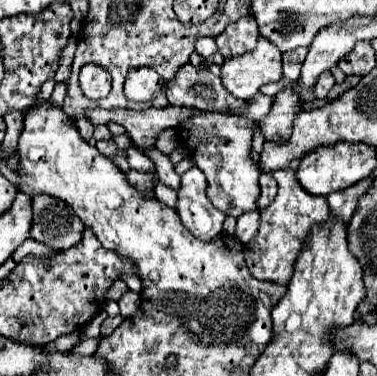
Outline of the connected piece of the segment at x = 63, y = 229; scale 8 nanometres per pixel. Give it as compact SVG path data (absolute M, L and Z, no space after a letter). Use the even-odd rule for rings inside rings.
M34 195L32 215L30 237L54 249L72 247L78 243L84 231L84 223L78 219L78 215L74 215L68 203L58 197Z

